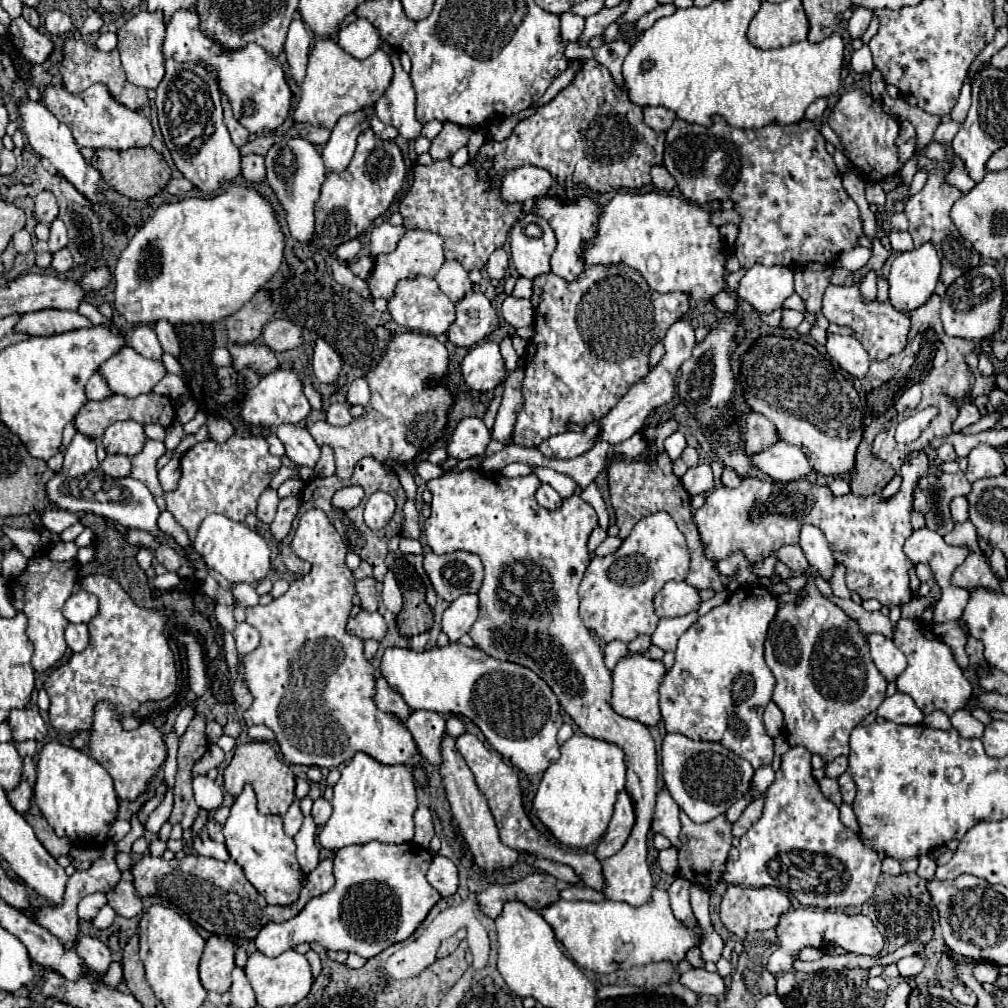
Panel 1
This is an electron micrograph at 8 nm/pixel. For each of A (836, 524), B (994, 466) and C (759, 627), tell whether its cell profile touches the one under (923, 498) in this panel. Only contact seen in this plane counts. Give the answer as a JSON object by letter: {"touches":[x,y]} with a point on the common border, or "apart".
{"A":{"touches":[914,487]},"B":{"touches":[967,478]},"C":"apart"}

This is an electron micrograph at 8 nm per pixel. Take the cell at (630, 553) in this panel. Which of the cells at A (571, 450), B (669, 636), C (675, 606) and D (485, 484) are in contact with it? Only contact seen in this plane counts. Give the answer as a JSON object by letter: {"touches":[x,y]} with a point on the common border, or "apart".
{"A":"apart","B":{"touches":[656,626]},"C":{"touches":[659,590]},"D":{"touches":[579,602]}}

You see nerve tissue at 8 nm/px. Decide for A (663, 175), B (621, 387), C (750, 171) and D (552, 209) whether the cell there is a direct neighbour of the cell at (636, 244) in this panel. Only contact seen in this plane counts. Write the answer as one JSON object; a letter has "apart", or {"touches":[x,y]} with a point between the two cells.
{"A":{"touches":[660,190]},"B":{"touches":[643,277]},"C":{"touches":[693,202]},"D":{"touches":[591,238]}}

